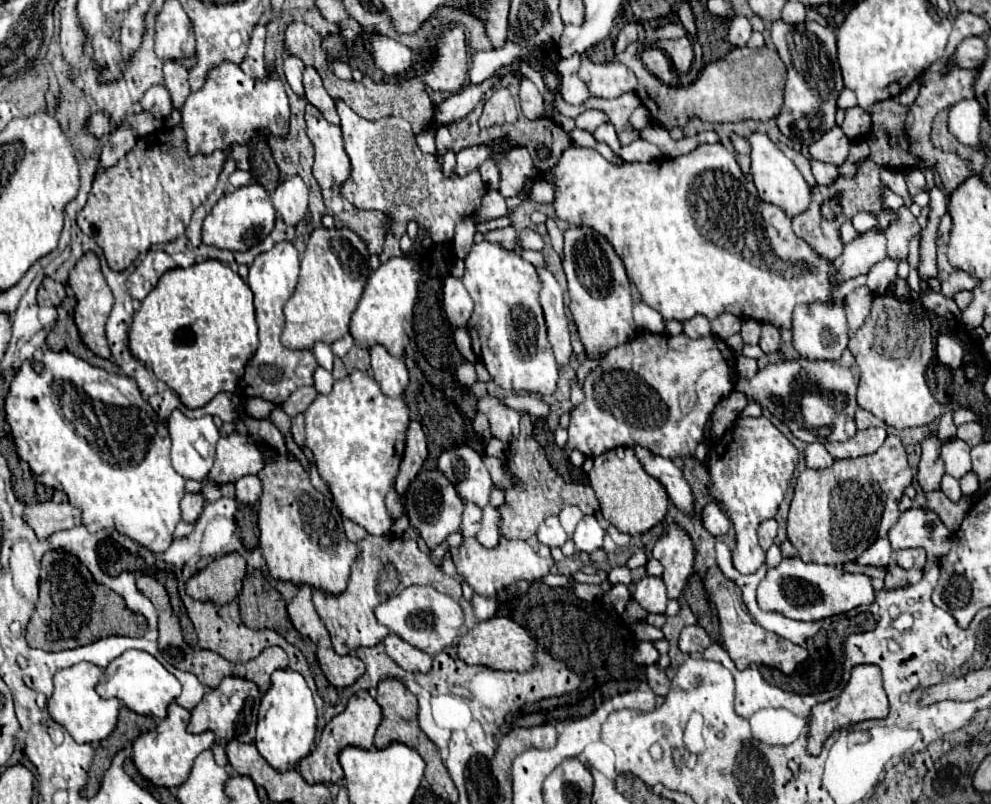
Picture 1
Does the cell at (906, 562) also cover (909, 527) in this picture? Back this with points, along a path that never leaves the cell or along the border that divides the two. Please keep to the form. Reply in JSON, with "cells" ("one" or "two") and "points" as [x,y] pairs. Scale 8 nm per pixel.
{"cells":"two","points":[[895,555],[900,550],[905,550],[906,548],[924,548],[924,550],[926,550],[927,552],[927,566]]}

